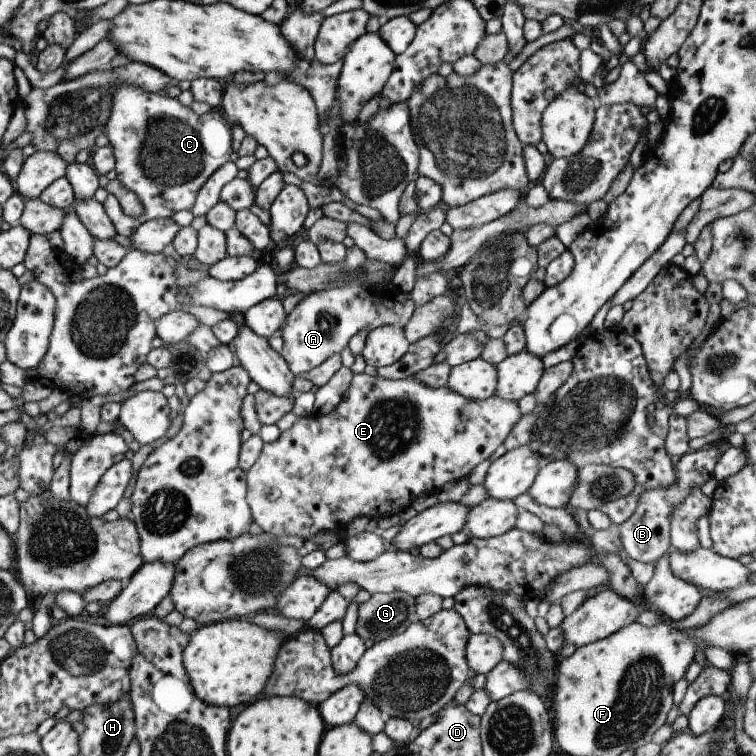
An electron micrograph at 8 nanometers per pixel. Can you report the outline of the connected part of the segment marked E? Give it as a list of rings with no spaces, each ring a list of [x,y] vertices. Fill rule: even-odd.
[[[351,374],[347,394],[328,414],[317,416],[312,413],[302,418],[297,417],[291,428],[280,432],[277,440],[262,444],[259,457],[245,473],[246,502],[251,512],[252,522],[257,524],[263,533],[269,533],[273,537],[299,536],[305,541],[319,532],[342,532],[351,520],[359,516],[381,518],[383,515],[397,514],[410,507],[412,501],[422,494],[437,493],[446,482],[456,481],[467,476],[472,468],[488,459],[495,452],[495,449],[503,443],[521,416],[517,403],[501,400],[495,396],[472,401],[459,396],[459,394],[453,394],[447,387],[431,388],[425,386],[412,376],[401,380],[383,380],[383,378],[378,379],[364,374]]]

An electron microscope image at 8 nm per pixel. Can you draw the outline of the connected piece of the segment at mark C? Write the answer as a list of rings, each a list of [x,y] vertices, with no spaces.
[[[123,80],[115,86],[115,92],[110,95],[109,102],[111,102],[111,114],[107,116],[107,122],[105,122],[105,126],[103,126],[103,134],[107,140],[108,145],[111,146],[111,152],[114,158],[114,170],[117,181],[128,191],[133,192],[140,201],[141,207],[144,212],[140,214],[137,218],[125,215],[115,196],[108,195],[105,198],[105,202],[102,203],[103,211],[107,216],[109,222],[113,226],[115,233],[121,236],[125,236],[125,238],[129,238],[131,236],[133,230],[143,224],[143,222],[152,220],[152,219],[163,219],[164,217],[171,217],[175,212],[179,212],[181,210],[191,211],[191,208],[194,204],[195,196],[199,191],[199,188],[205,183],[205,180],[220,168],[225,162],[229,161],[229,156],[232,154],[231,150],[231,128],[229,124],[226,122],[224,118],[222,118],[221,114],[217,114],[215,112],[207,112],[203,114],[203,116],[197,116],[191,108],[183,106],[183,104],[179,104],[179,100],[177,98],[172,98],[167,96],[166,89],[159,90],[159,92],[143,92],[141,88],[137,88],[137,86],[131,86],[131,84],[125,84]]]

